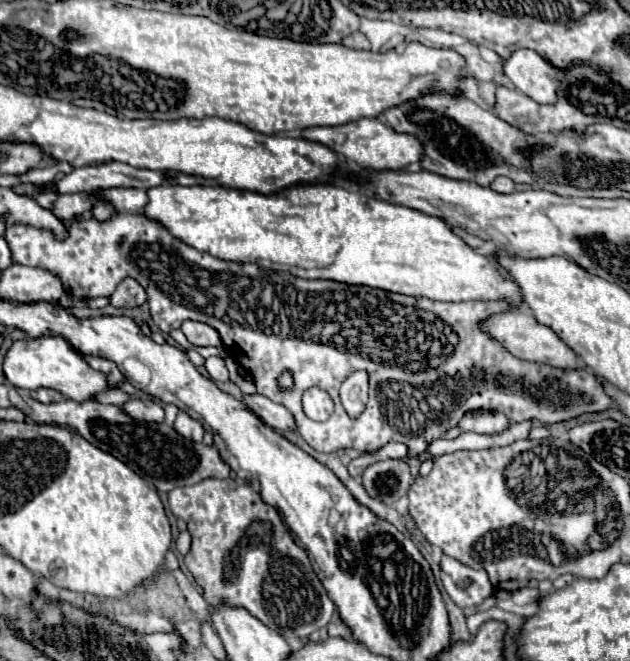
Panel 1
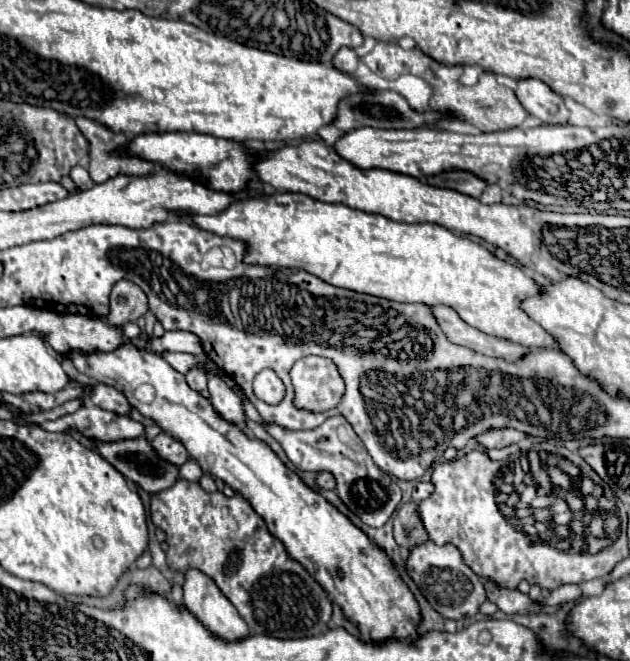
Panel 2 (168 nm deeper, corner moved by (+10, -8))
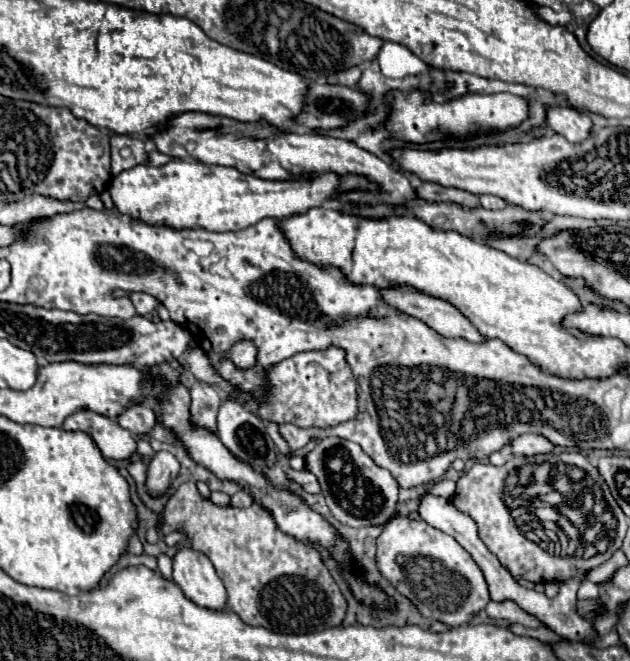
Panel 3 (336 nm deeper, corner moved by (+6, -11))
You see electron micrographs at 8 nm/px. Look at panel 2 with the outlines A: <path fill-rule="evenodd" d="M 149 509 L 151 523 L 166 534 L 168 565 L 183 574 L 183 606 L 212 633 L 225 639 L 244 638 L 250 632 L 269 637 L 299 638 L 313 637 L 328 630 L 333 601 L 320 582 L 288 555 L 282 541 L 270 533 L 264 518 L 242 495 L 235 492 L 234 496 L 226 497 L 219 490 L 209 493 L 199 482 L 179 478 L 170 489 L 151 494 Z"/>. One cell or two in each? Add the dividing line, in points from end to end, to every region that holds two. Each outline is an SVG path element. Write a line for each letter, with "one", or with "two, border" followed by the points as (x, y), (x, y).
A: two, border (182, 573), (188, 568), (195, 567), (207, 574), (235, 608), (250, 631)

